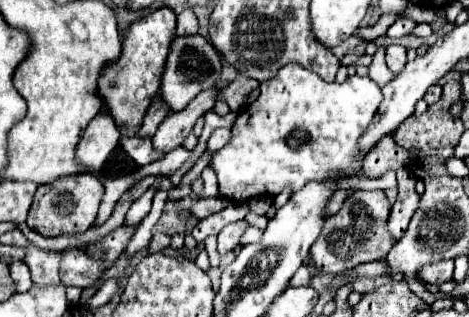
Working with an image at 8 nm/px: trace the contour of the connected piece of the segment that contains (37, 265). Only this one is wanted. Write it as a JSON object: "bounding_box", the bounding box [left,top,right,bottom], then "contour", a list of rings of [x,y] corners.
{"bounding_box":[24,244,66,284],"contour":[[[34,244],[26,246],[24,264],[30,268],[32,282],[34,284],[58,284],[58,266],[62,262],[62,256],[66,250],[44,250]]]}

